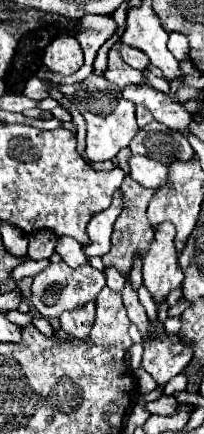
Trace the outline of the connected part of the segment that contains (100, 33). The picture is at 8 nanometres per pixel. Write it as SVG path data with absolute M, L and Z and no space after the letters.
M86 16L78 20L78 32L74 34L84 53L84 64L92 65L96 52L117 30L118 26L111 17Z

